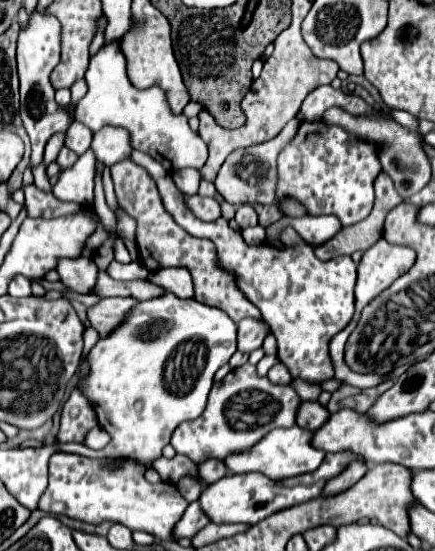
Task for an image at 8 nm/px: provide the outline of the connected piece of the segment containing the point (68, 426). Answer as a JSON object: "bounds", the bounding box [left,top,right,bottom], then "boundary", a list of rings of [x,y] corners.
{"bounds":[57,388,98,444],"boundary":[[[74,388],[68,402],[61,409],[57,441],[59,443],[83,444],[87,432],[97,425],[98,420],[94,409],[88,404],[88,400],[80,394],[80,390]]]}

